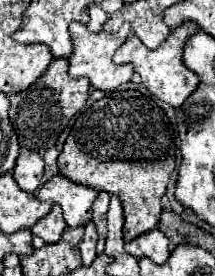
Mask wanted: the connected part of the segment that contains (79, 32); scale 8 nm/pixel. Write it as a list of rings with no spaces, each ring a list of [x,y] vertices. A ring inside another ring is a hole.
[[[72,23],[70,25],[70,35],[72,35],[72,43],[74,43],[74,53],[72,57],[68,59],[70,65],[68,65],[68,73],[78,79],[78,77],[86,77],[90,79],[92,87],[94,89],[100,89],[100,91],[116,91],[120,85],[128,83],[134,69],[130,65],[116,65],[112,63],[112,55],[114,51],[130,37],[130,23],[124,23],[122,29],[118,33],[104,33],[104,31],[98,31],[98,33],[92,33],[86,29],[86,25],[82,23]]]

